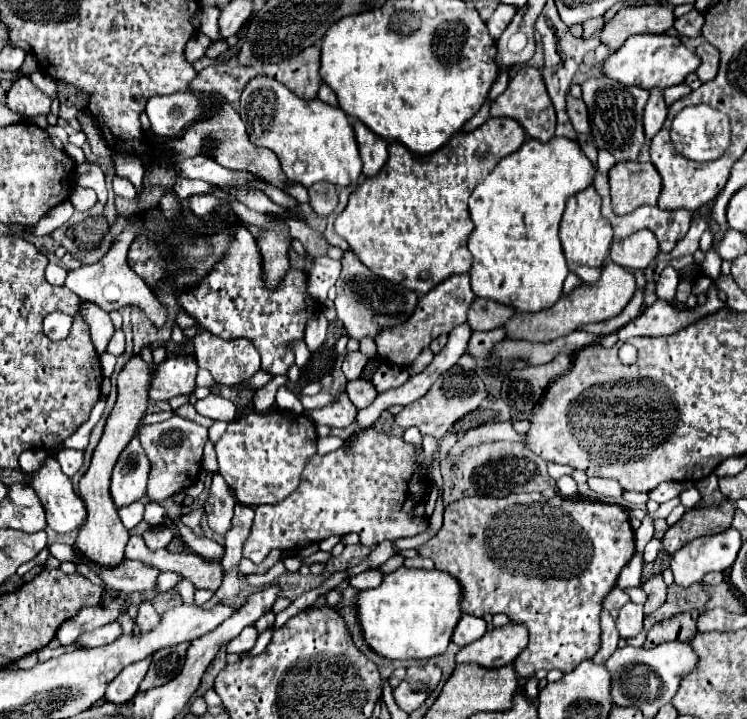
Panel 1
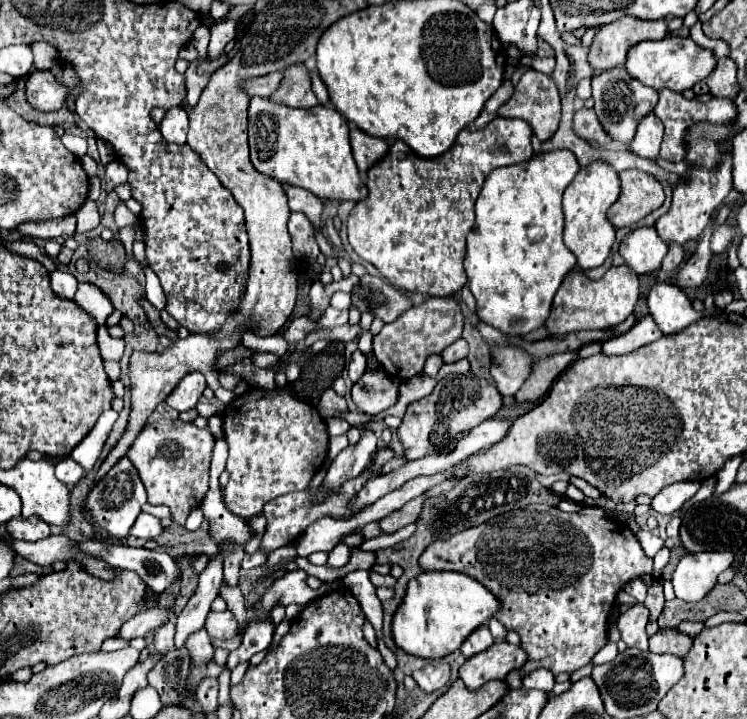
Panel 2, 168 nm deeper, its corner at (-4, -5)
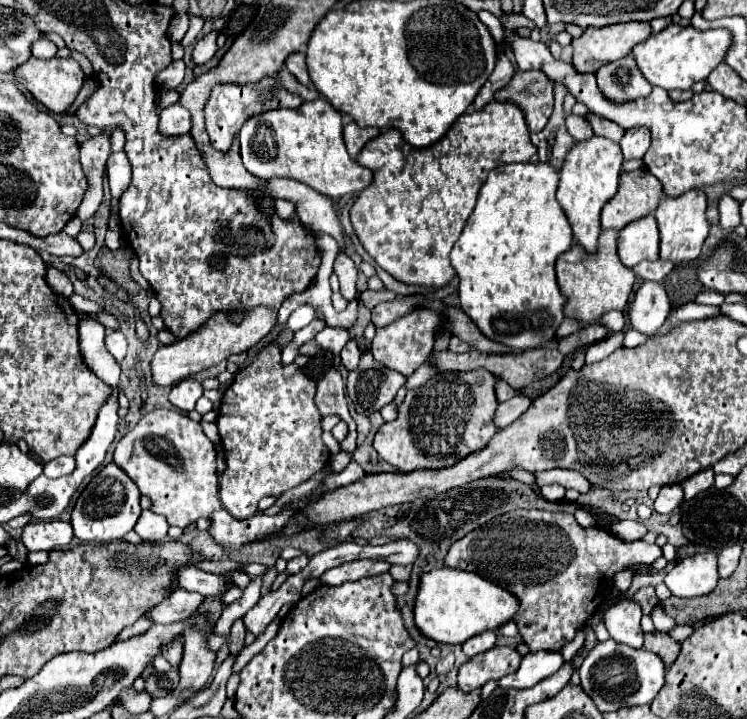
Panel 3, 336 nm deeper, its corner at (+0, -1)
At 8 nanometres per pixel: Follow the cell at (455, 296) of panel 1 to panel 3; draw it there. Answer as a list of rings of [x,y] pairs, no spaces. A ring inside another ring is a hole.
[[[418,308],[412,314],[406,314],[406,316],[398,318],[396,322],[392,322],[384,328],[378,328],[370,350],[372,350],[374,358],[378,362],[382,362],[384,366],[402,372],[404,376],[410,376],[430,356],[432,346],[434,346],[434,336],[436,336],[436,324],[440,324],[440,316],[436,312],[432,312],[428,308]]]

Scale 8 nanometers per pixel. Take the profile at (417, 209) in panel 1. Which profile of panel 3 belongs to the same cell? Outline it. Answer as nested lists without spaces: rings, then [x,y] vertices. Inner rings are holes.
[[[496,100],[486,104],[482,110],[466,112],[462,118],[458,118],[458,122],[454,122],[446,138],[438,140],[430,148],[412,148],[394,128],[380,132],[378,128],[360,128],[356,122],[348,122],[344,126],[344,142],[348,154],[352,158],[358,156],[358,162],[374,172],[372,184],[364,192],[360,192],[350,210],[350,220],[362,246],[376,260],[376,264],[382,266],[396,280],[428,288],[442,288],[456,276],[456,270],[452,268],[448,256],[476,206],[478,190],[482,188],[488,172],[510,162],[530,162],[538,152],[538,148],[530,142],[530,130],[522,110],[514,102]]]

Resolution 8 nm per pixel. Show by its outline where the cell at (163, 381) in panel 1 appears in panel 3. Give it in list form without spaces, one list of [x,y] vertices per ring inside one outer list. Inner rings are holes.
[[[186,378],[182,380],[180,384],[176,384],[172,390],[170,390],[170,402],[184,410],[184,412],[190,412],[194,410],[194,404],[196,400],[202,396],[202,384],[192,380],[192,378]]]

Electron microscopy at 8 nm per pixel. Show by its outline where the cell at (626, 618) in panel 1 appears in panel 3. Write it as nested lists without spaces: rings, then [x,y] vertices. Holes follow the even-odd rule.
[[[630,598],[616,600],[604,614],[610,638],[632,648],[642,648],[644,632],[640,628],[640,618],[642,610]]]

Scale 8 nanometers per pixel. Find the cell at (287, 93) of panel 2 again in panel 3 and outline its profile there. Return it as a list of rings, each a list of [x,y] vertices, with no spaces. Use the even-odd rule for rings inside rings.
[[[276,76],[262,78],[258,86],[238,86],[238,84],[220,84],[214,86],[210,92],[210,98],[204,106],[204,118],[206,118],[206,132],[210,138],[210,146],[220,152],[228,152],[234,138],[238,136],[238,130],[242,128],[242,122],[250,118],[250,114],[260,114],[266,110],[276,108],[298,108],[302,104],[302,98],[296,94],[290,94],[280,84],[276,84]]]

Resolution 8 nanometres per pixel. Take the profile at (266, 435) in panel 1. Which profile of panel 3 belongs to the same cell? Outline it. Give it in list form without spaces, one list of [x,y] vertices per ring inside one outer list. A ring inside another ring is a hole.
[[[270,342],[260,348],[254,362],[246,368],[240,368],[234,376],[234,382],[222,396],[218,430],[226,452],[226,470],[220,480],[220,502],[234,518],[250,518],[258,510],[258,502],[264,496],[280,496],[282,492],[296,488],[306,482],[310,476],[320,472],[332,458],[330,450],[322,442],[320,412],[316,408],[316,382],[308,378],[302,368],[282,364],[280,344]]]

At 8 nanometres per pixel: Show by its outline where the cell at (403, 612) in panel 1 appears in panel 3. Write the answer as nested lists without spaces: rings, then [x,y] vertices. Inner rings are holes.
[[[444,566],[422,574],[414,618],[416,626],[428,638],[440,644],[462,644],[480,632],[500,628],[514,618],[518,608],[518,598],[514,598],[506,588],[484,580],[474,572]]]

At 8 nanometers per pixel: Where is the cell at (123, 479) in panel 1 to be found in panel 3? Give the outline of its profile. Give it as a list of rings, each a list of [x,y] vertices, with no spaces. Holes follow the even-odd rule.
[[[114,462],[106,464],[82,490],[74,510],[72,510],[72,528],[74,536],[84,542],[114,542],[122,540],[126,532],[130,532],[142,512],[140,508],[140,490],[138,486],[128,478],[128,474],[118,468]]]

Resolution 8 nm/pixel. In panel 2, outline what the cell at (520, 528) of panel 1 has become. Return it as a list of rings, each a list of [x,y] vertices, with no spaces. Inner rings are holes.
[[[532,504],[510,512],[506,526],[500,526],[500,522],[492,518],[482,526],[466,528],[450,536],[450,540],[436,540],[422,552],[418,562],[422,570],[462,572],[478,580],[498,598],[500,610],[494,618],[508,630],[518,632],[522,640],[520,646],[528,654],[526,664],[506,676],[510,688],[520,688],[522,678],[538,668],[546,668],[554,674],[572,674],[588,664],[608,642],[608,614],[622,586],[632,578],[652,572],[652,560],[642,552],[634,532],[626,524],[608,518],[602,508],[584,508],[578,514],[568,514],[548,504]]]

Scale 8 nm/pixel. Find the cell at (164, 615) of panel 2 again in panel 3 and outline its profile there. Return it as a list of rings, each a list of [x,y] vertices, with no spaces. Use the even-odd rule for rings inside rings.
[[[176,588],[170,598],[166,598],[164,602],[160,602],[156,608],[148,610],[146,614],[154,622],[170,624],[170,622],[178,622],[178,620],[184,620],[184,618],[192,616],[200,608],[202,602],[204,602],[204,596],[202,594]]]

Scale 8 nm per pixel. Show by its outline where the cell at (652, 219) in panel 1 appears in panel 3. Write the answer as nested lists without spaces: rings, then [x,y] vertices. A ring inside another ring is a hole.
[[[658,260],[658,262],[640,262],[636,266],[636,274],[642,280],[660,282],[664,276],[670,274],[672,268],[674,268],[674,264],[672,262],[664,262],[664,260]]]

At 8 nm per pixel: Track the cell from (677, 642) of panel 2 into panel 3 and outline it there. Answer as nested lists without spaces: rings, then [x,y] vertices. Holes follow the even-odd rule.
[[[666,632],[644,634],[644,650],[650,650],[662,658],[666,666],[670,666],[680,654],[680,642],[672,640]]]

